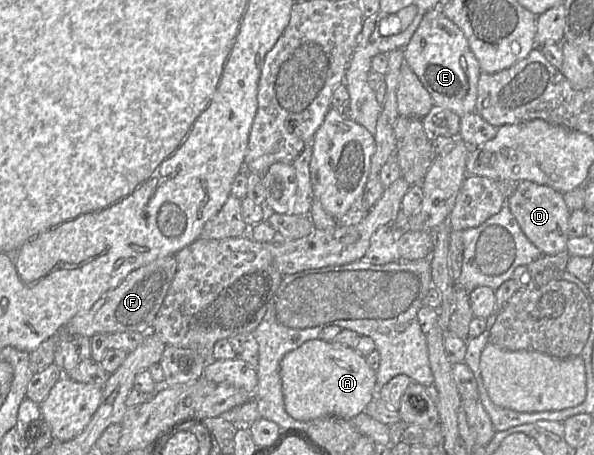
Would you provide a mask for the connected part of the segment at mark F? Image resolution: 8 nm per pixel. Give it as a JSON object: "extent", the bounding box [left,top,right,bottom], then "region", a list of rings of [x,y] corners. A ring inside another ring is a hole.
{"extent":[64,255,177,338],"region":[[[167,255],[130,272],[114,289],[100,297],[88,311],[74,316],[64,327],[69,335],[91,338],[96,334],[151,331],[177,270],[175,255]]]}

